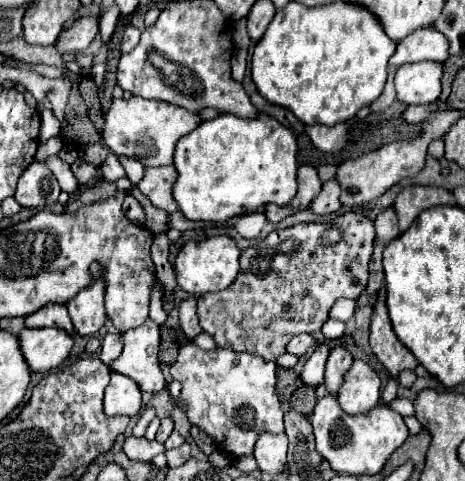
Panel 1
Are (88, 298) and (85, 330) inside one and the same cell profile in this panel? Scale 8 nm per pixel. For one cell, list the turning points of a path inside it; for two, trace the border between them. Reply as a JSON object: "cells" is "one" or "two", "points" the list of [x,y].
{"cells":"one","points":[[89,314]]}

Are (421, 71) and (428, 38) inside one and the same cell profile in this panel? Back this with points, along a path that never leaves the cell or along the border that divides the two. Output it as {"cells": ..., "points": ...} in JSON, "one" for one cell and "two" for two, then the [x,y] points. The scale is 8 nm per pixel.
{"cells":"two","points":[[395,69],[398,69],[400,66],[403,66],[404,64],[423,61],[443,63]]}

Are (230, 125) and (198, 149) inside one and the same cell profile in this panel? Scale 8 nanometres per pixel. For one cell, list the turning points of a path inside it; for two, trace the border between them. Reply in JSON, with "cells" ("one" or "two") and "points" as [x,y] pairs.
{"cells":"one","points":[[218,125],[209,137]]}

